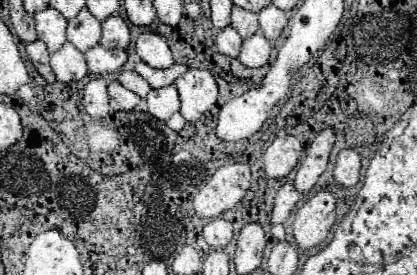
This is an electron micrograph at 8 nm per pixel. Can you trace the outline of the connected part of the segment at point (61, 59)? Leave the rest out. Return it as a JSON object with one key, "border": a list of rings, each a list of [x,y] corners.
{"border":[[[66,42],[54,56],[50,56],[50,66],[56,74],[56,80],[66,84],[82,80],[88,74],[84,54],[76,50],[70,42]]]}

